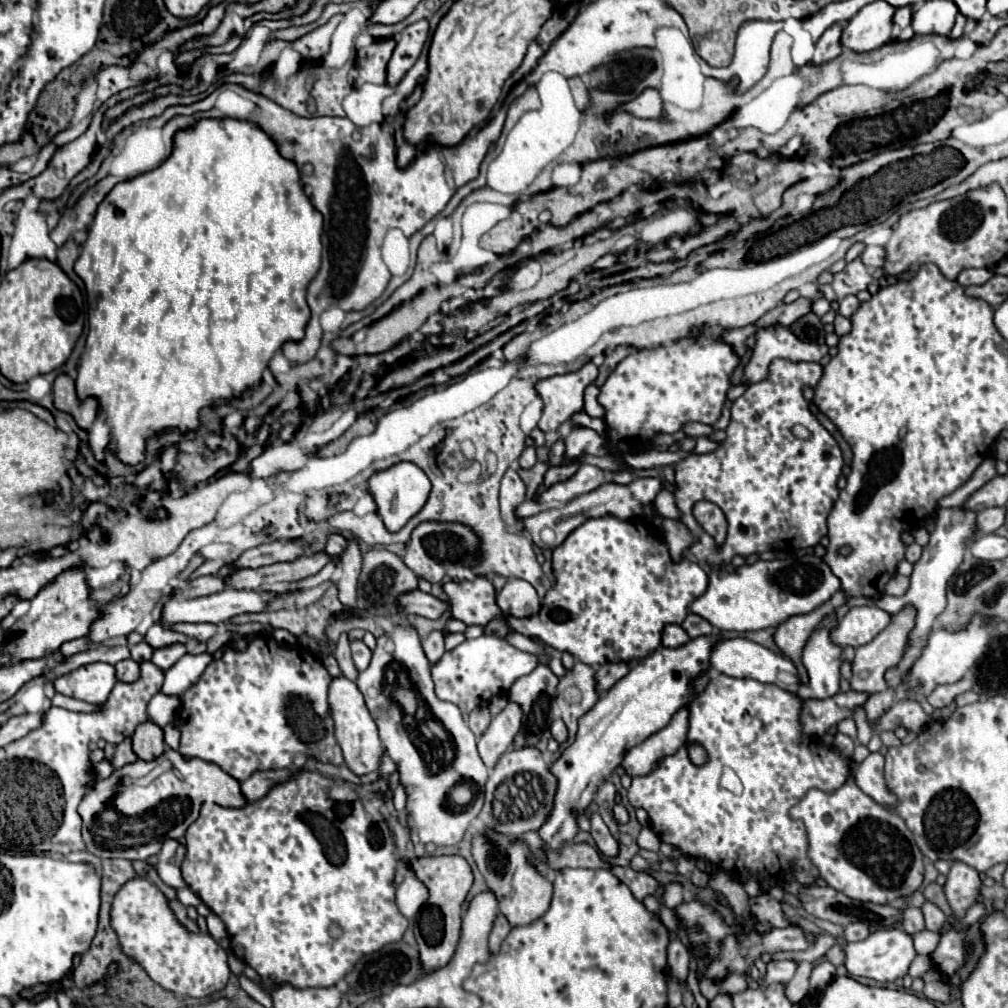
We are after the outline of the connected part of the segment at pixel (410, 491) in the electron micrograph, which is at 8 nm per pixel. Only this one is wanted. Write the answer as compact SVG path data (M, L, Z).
M397 463L393 467L389 467L387 471L379 471L369 479L369 491L377 503L377 513L383 519L383 525L389 533L399 531L415 513L421 511L421 507L425 505L429 491L431 491L431 483L427 479L427 475L413 463Z

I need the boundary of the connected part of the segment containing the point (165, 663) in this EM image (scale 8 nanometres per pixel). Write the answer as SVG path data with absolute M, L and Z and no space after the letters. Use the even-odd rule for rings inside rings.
M169 645L169 647L165 647L165 649L157 649L155 653L153 653L153 663L161 669L161 671L167 671L169 667L173 667L183 655L187 653L187 649L183 647L183 645Z

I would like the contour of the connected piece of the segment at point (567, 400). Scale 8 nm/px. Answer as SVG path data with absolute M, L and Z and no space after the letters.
M593 363L583 365L579 371L553 375L537 383L537 393L545 403L543 417L539 421L541 431L557 431L561 423L569 421L575 413L583 411L583 391L597 379L597 367Z

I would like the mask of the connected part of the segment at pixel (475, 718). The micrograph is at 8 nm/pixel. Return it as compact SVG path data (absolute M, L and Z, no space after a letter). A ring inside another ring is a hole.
M477 707L477 709L473 709L473 711L469 713L469 727L471 727L471 731L473 731L477 737L483 735L483 731L485 731L487 725L489 725L489 721L491 721L491 713L489 713L487 707Z

